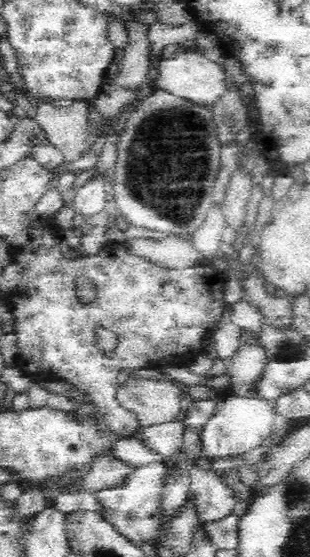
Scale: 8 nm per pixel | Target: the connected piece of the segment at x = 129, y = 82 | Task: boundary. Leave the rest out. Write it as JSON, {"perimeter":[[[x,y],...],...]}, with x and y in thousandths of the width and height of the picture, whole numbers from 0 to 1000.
{"perimeter":[[[416,41],[406,47],[413,56],[413,77],[390,88],[387,120],[368,149],[394,153],[406,160],[448,162],[461,149],[477,149],[497,136],[487,118],[484,79],[471,72],[477,48],[452,47],[452,41]]]}

